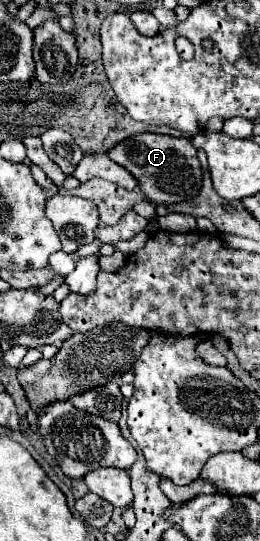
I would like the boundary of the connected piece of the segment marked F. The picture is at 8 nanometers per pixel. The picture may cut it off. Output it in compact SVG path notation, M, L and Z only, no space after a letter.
M141 133L125 139L109 151L109 159L123 165L139 181L139 187L153 203L191 201L201 189L203 171L197 159L197 149L185 137L169 137L157 133Z

